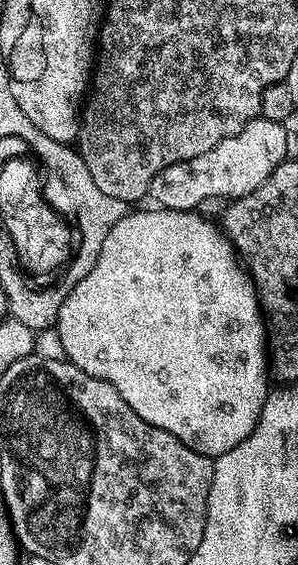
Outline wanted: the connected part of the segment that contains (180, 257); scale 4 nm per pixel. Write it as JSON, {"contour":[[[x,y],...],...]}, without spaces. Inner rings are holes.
{"contour":[[[153,207],[142,209],[139,213],[127,212],[104,235],[104,243],[100,247],[100,255],[96,259],[96,267],[82,276],[80,281],[59,307],[56,318],[58,338],[62,344],[65,360],[71,361],[80,371],[92,375],[96,379],[104,379],[120,391],[120,395],[152,427],[160,427],[176,439],[180,439],[196,452],[203,453],[208,458],[216,458],[224,451],[232,451],[236,443],[244,443],[248,435],[256,427],[262,409],[266,406],[266,398],[272,392],[271,374],[268,372],[268,325],[264,320],[264,310],[258,300],[258,290],[254,287],[254,279],[240,264],[240,254],[234,247],[233,241],[224,232],[223,226],[206,217],[201,217],[201,212],[188,209],[167,209]]]}

